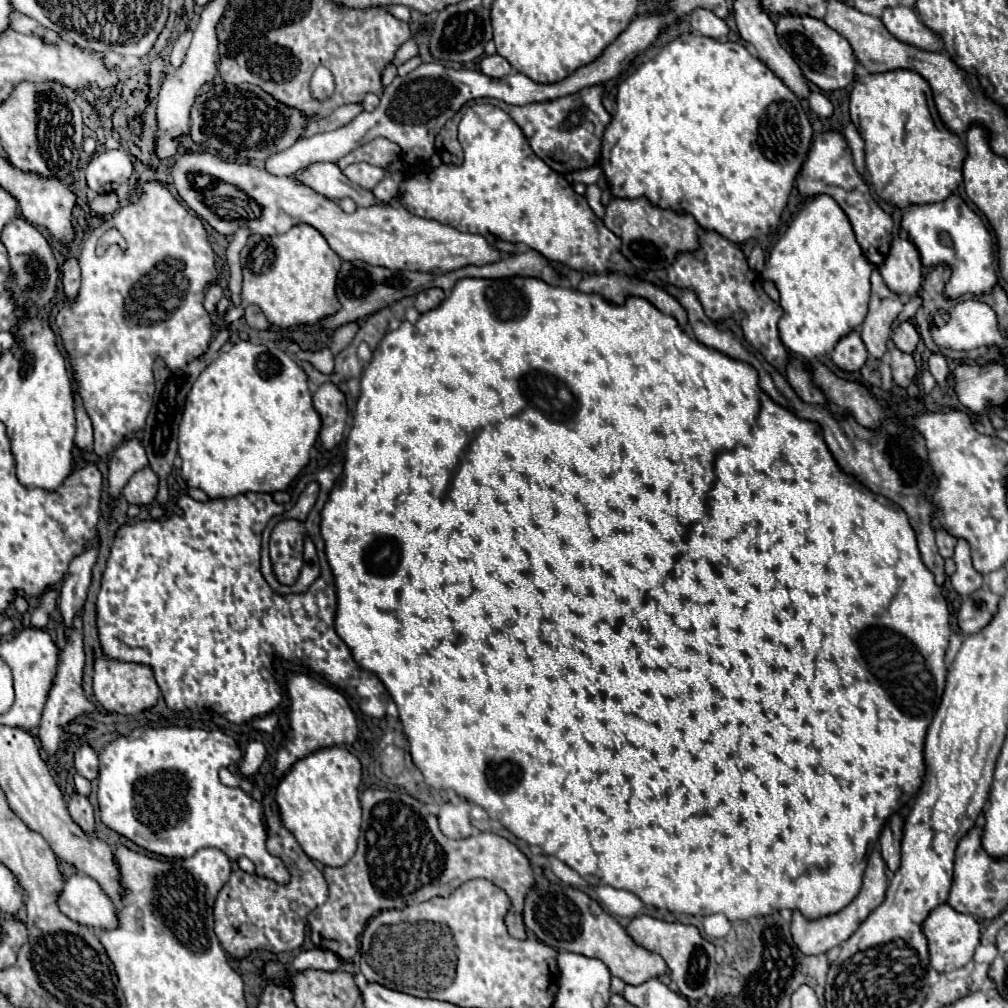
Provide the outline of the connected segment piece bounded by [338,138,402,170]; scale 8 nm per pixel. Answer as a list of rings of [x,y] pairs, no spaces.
[[[374,138],[372,142],[360,146],[356,152],[350,152],[348,156],[344,156],[344,160],[338,162],[338,166],[344,170],[346,166],[350,166],[352,162],[368,162],[368,164],[376,164],[376,166],[386,166],[392,160],[400,158],[400,146],[388,138]]]

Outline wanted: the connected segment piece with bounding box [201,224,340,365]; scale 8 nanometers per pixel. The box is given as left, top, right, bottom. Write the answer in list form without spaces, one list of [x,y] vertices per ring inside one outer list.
[[[296,224],[292,226],[288,232],[284,234],[276,234],[276,236],[258,236],[252,234],[246,242],[246,246],[240,252],[240,262],[242,262],[242,304],[237,307],[230,308],[224,316],[224,327],[217,333],[211,342],[208,350],[201,356],[208,365],[216,358],[219,350],[229,340],[230,332],[228,326],[240,319],[243,312],[250,304],[256,304],[264,316],[272,322],[272,326],[276,328],[294,328],[294,326],[314,326],[316,320],[320,320],[320,316],[328,316],[328,312],[336,312],[336,274],[340,268],[340,256],[328,246],[326,238],[310,224]]]

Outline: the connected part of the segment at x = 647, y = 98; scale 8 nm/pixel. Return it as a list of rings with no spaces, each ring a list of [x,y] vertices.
[[[686,32],[678,36],[676,40],[668,42],[660,54],[656,54],[652,60],[644,62],[632,76],[624,80],[618,88],[616,96],[616,112],[612,116],[610,126],[604,132],[604,144],[602,144],[602,168],[604,176],[608,180],[608,186],[612,188],[612,196],[622,196],[622,198],[640,198],[646,196],[652,204],[660,208],[676,208],[678,212],[688,212],[696,218],[696,222],[702,228],[716,230],[724,238],[740,244],[748,238],[758,238],[764,234],[770,234],[776,230],[780,216],[786,208],[790,190],[794,186],[796,174],[808,154],[812,140],[812,126],[808,122],[808,116],[796,98],[796,94],[766,66],[762,64],[756,56],[752,56],[745,46],[740,42],[720,42],[702,34],[692,34]]]

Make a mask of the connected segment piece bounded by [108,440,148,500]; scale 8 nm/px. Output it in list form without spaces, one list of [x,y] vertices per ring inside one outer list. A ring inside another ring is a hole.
[[[128,440],[120,448],[114,450],[108,464],[108,496],[116,500],[122,488],[128,484],[132,474],[148,466],[146,452],[138,440]]]

